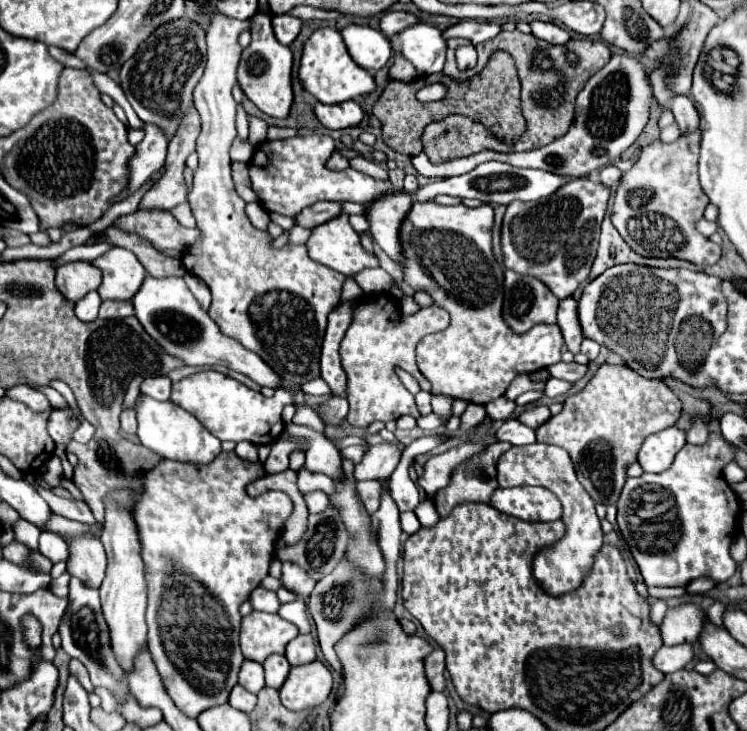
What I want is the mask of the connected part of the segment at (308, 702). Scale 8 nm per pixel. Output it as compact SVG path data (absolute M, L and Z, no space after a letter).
M313 661L307 665L291 667L281 693L281 703L291 711L311 709L321 705L333 687L333 677L329 667L321 661Z

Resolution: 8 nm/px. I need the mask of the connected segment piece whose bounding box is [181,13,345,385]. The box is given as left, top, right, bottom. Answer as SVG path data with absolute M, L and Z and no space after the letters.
M215 13L207 31L207 65L201 81L193 91L195 107L201 115L203 127L197 139L198 167L193 174L193 186L188 195L188 201L195 213L196 227L201 231L201 239L189 247L181 259L183 267L201 277L211 295L213 303L209 309L209 317L219 325L223 335L237 339L243 347L257 353L287 385L303 385L319 377L319 355L321 343L327 327L327 315L339 305L341 301L341 285L345 275L309 259L307 247L299 245L285 245L281 249L273 247L273 237L267 231L261 231L251 225L249 217L245 215L245 201L237 195L233 181L231 181L231 159L229 147L237 137L235 131L235 99L231 95L233 83L237 83L235 73L241 59L241 45L239 35L251 29L249 21L227 19L221 13Z

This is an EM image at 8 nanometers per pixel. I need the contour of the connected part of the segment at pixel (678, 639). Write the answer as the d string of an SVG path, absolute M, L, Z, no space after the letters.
M679 605L667 611L661 623L661 641L667 647L681 645L681 643L695 643L701 629L703 629L705 611L697 605Z

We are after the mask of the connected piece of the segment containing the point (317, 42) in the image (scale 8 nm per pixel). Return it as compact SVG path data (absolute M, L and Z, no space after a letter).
M331 27L317 29L309 37L309 41L305 43L303 57L301 57L301 67L299 67L299 79L301 79L301 85L311 95L315 95L321 103L327 103L327 105L349 101L349 99L355 99L359 95L367 95L367 93L375 91L373 75L369 71L365 71L363 67L359 67L347 55L341 33L337 29L331 29Z

